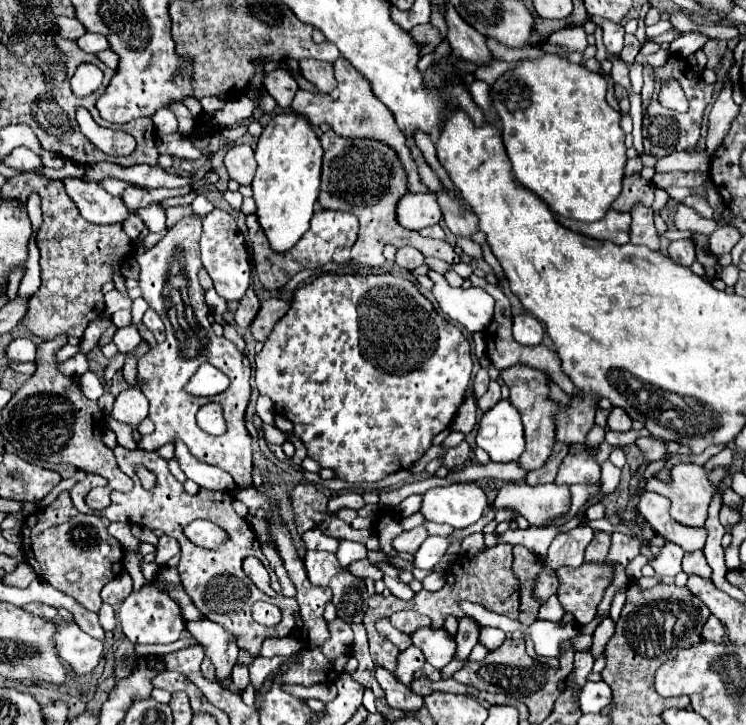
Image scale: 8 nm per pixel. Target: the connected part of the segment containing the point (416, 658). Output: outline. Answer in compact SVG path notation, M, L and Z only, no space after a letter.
M414 645L408 647L406 651L401 651L398 656L398 662L394 675L405 685L409 685L413 681L414 671L422 669L426 663L424 653L420 653L420 649L416 649Z

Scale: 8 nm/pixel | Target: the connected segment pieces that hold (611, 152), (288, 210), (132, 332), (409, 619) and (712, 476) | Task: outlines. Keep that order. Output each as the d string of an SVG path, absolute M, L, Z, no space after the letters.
M560 55L524 59L514 71L504 73L492 85L492 107L500 117L504 145L516 179L560 217L586 223L600 221L610 209L612 199L620 195L628 157L620 113L606 103L606 89L608 81L602 75L588 71L584 65L574 65Z
M292 111L278 113L262 131L256 147L256 177L252 181L256 217L268 237L270 247L276 253L292 249L302 235L310 229L314 215L314 203L320 195L320 171L322 171L322 147L312 125Z
M120 327L114 335L114 343L118 347L118 351L122 353L128 353L132 351L138 343L140 343L140 335L138 335L138 329L136 327Z
M400 611L400 613L394 613L390 617L390 623L400 629L402 633L406 635L412 635L414 629L422 629L422 627L428 627L430 625L430 617L420 615L416 611Z
M678 463L670 471L670 483L664 483L656 477L648 479L646 491L656 491L670 499L670 515L680 525L688 527L704 527L704 521L708 517L708 505L714 497L714 491L720 491L720 483L730 475L730 467L714 467L712 471L704 469L696 463Z

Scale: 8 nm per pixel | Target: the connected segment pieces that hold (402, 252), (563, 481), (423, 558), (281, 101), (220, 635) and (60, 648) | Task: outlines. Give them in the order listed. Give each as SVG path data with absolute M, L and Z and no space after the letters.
M400 247L396 251L396 259L394 261L396 261L396 265L412 271L412 269L416 269L416 267L420 267L424 263L424 255L414 247Z
M586 447L584 453L572 453L566 455L566 459L560 463L556 483L558 485L574 485L574 483L598 483L600 481L600 465L594 461L594 449Z
M454 531L454 535L446 537L446 539L428 537L414 555L414 567L418 567L418 569L434 569L440 563L440 559L444 557L448 545L458 537L460 537L460 531Z
M274 69L274 71L266 73L264 89L268 91L270 97L274 97L274 101L278 103L280 109L290 109L292 99L298 91L298 83L294 81L294 77L288 71Z
M202 619L198 623L186 623L188 633L200 641L204 653L212 659L216 667L216 679L220 683L232 681L232 667L236 663L238 645L232 635L228 635L218 623Z
M56 619L54 623L56 623L54 635L56 651L60 659L70 667L72 675L82 677L92 673L102 659L104 641L88 637L88 633L84 633L74 623L64 623L60 619Z

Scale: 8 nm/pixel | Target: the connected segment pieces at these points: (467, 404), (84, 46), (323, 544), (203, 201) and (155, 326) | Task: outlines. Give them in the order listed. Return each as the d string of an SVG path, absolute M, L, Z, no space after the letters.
M468 397L452 421L452 431L470 433L474 427L476 427L476 401L474 397Z
M84 33L80 39L78 39L78 47L86 53L96 53L96 51L102 51L106 49L106 39L102 35L92 35L92 33Z
M310 529L310 531L306 531L306 533L302 535L302 541L304 541L304 547L306 547L308 551L320 549L320 551L332 551L332 553L336 553L336 549L338 549L338 545L340 545L338 539L332 539L332 537L322 535L320 529Z
M198 195L198 197L190 203L190 207L192 207L192 211L194 211L196 215L200 215L200 217L208 215L208 213L214 209L214 205L212 205L204 195Z
M148 309L148 311L144 313L144 319L142 319L142 321L144 321L146 327L154 333L156 341L162 343L162 341L164 341L164 325L162 325L162 321L160 321L160 315L158 315L154 309Z

